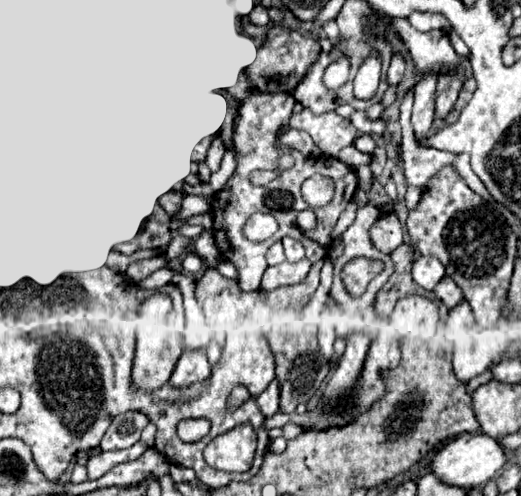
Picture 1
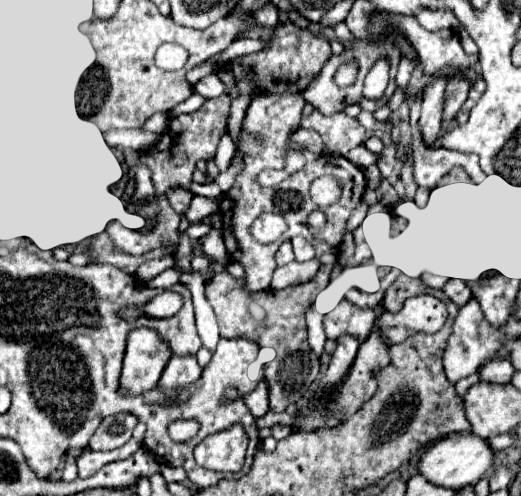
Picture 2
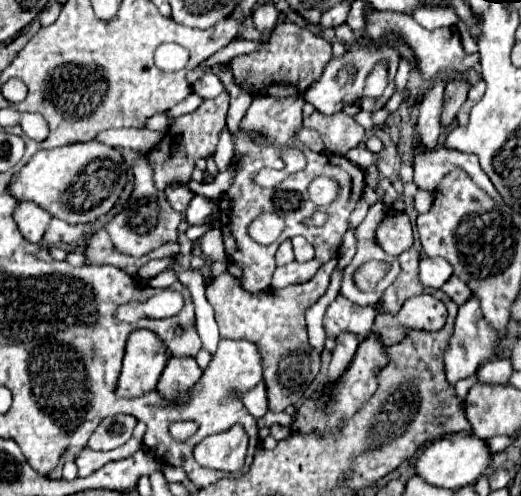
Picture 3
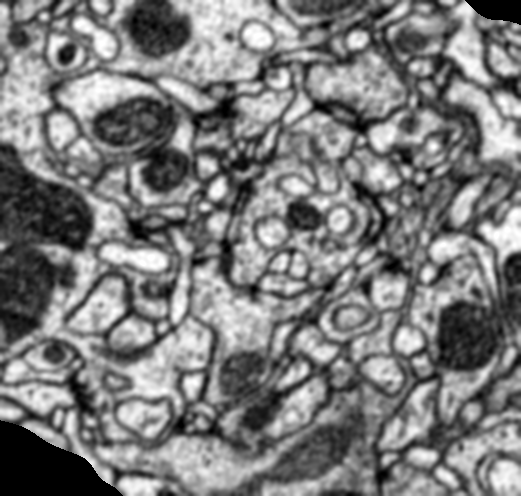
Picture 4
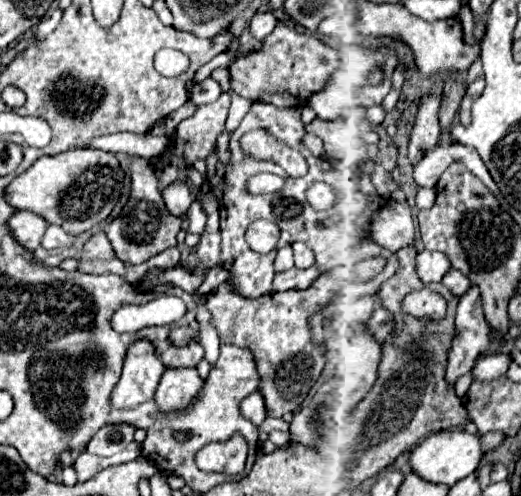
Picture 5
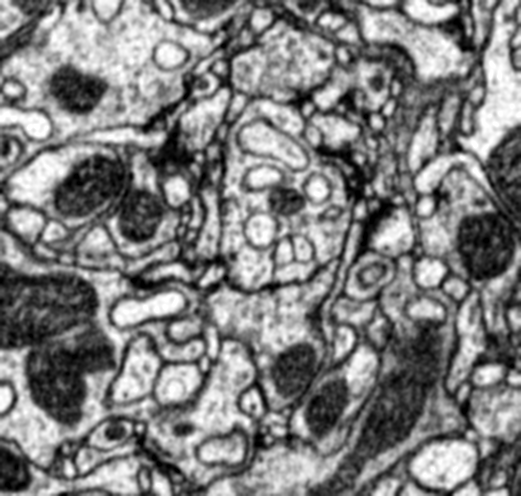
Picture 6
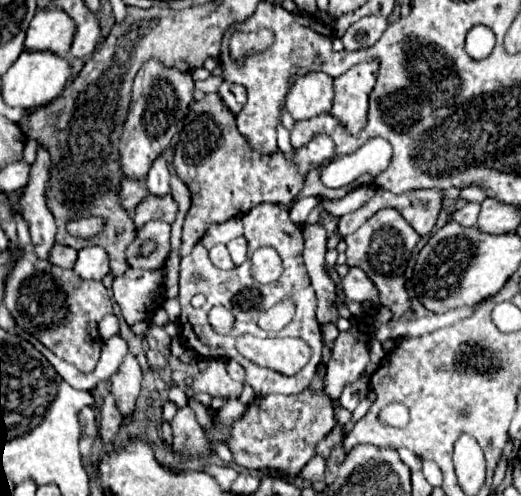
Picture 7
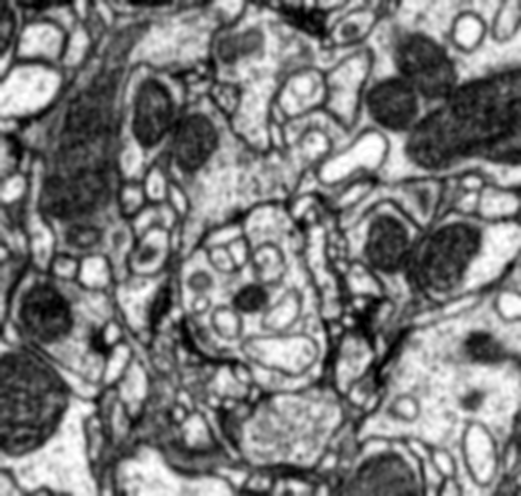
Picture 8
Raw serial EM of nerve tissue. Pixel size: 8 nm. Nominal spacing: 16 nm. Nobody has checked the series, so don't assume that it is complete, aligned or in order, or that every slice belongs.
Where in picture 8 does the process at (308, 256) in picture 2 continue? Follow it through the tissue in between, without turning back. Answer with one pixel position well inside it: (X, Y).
(219, 257)

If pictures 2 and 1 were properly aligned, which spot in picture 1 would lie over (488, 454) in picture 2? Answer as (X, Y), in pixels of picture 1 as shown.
(497, 454)

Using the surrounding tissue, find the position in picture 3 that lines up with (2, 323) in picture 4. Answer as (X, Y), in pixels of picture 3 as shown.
(55, 422)

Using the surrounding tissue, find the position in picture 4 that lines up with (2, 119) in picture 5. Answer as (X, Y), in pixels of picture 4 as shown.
(80, 19)

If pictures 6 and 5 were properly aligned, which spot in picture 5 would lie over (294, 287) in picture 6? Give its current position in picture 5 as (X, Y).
(294, 293)

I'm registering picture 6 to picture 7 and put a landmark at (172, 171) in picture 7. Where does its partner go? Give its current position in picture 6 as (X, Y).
(329, 343)

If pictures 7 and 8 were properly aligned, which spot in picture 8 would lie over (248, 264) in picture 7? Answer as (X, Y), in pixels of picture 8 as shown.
(249, 265)

